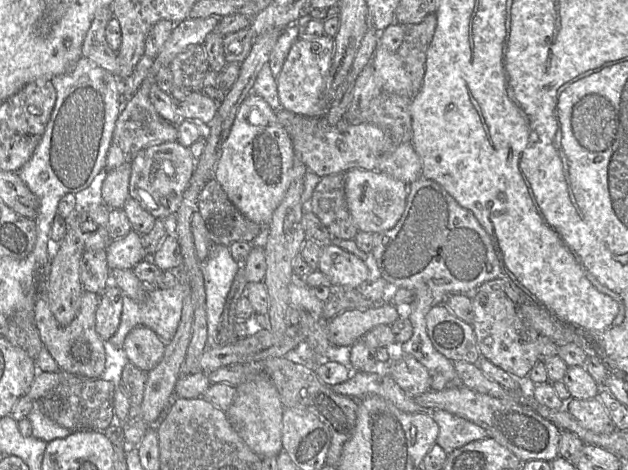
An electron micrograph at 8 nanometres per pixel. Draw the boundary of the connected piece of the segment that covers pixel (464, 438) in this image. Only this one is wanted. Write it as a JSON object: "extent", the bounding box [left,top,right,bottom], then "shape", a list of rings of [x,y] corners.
{"extent":[430,409,487,454],"shape":[[[440,409],[431,410],[430,414],[439,427],[436,444],[441,446],[446,454],[487,437],[487,432],[482,427],[467,419]]]}

